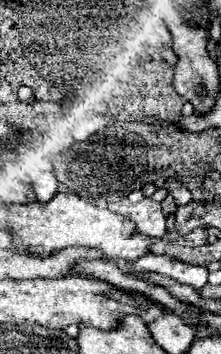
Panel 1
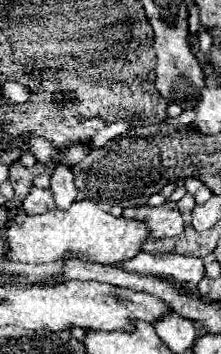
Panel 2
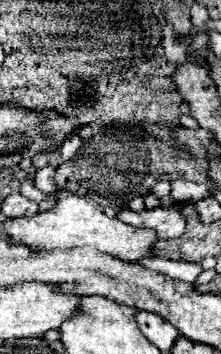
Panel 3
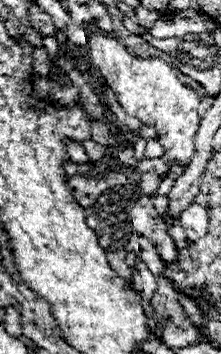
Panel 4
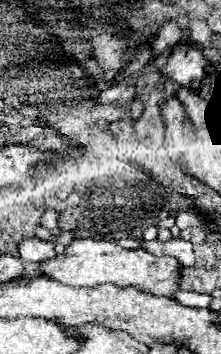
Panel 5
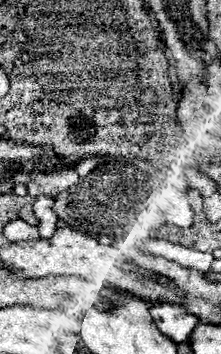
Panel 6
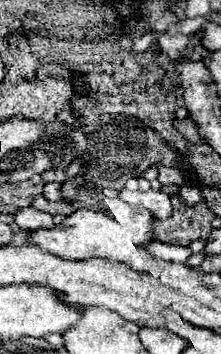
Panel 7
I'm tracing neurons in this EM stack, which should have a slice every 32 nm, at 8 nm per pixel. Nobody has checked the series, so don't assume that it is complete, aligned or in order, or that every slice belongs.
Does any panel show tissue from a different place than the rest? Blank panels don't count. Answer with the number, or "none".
4

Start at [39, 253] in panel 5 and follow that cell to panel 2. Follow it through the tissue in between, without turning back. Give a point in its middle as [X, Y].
[40, 202]

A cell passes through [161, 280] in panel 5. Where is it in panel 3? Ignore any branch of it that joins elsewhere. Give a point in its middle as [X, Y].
[75, 224]

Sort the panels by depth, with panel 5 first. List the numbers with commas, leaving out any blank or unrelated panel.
5, 7, 3, 6, 1, 2

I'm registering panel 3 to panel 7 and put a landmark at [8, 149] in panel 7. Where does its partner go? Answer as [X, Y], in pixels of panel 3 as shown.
[4, 132]

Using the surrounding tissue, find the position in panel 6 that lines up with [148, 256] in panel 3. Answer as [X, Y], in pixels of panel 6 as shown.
[162, 241]

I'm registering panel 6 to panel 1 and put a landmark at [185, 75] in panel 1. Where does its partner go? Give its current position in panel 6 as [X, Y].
[186, 108]

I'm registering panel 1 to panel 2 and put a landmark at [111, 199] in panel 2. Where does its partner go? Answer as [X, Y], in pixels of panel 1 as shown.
[94, 191]

